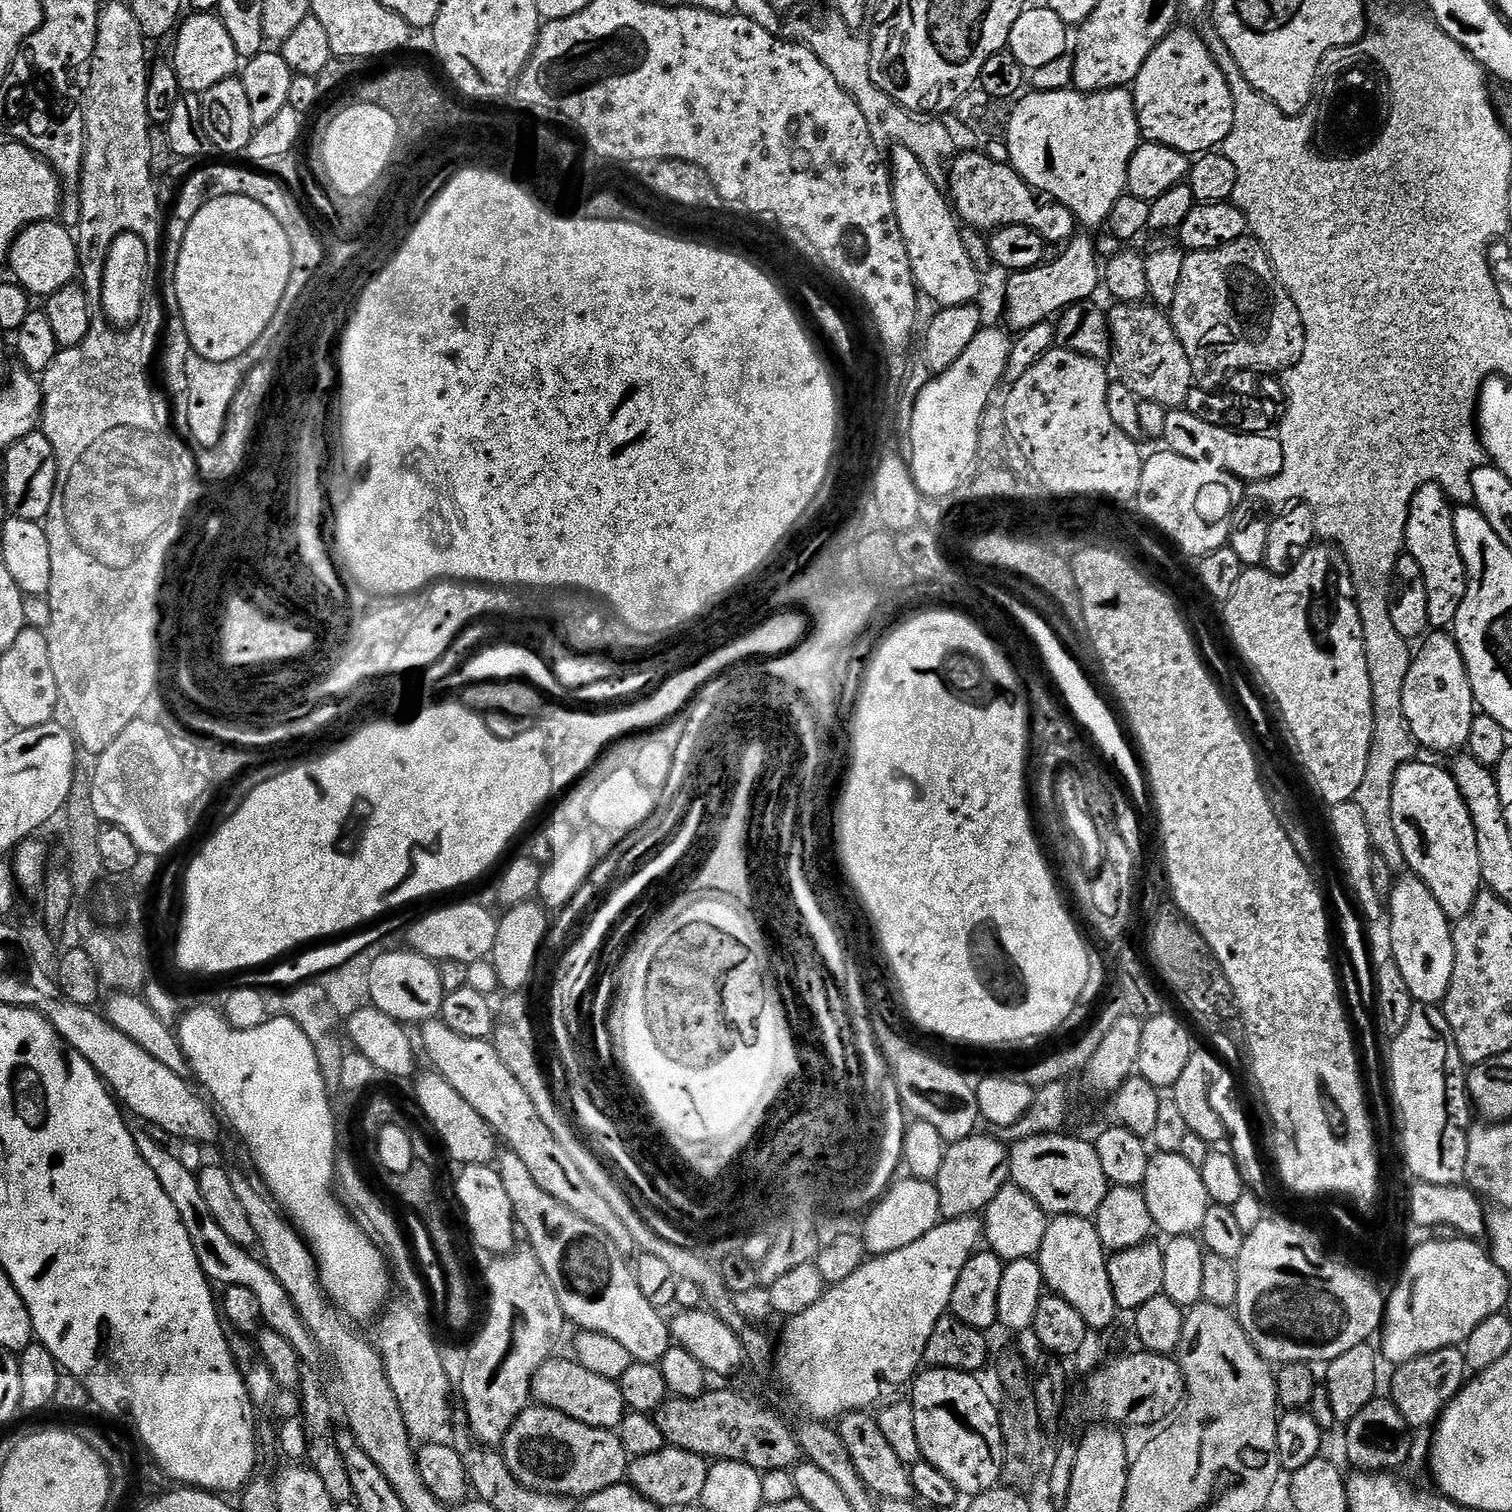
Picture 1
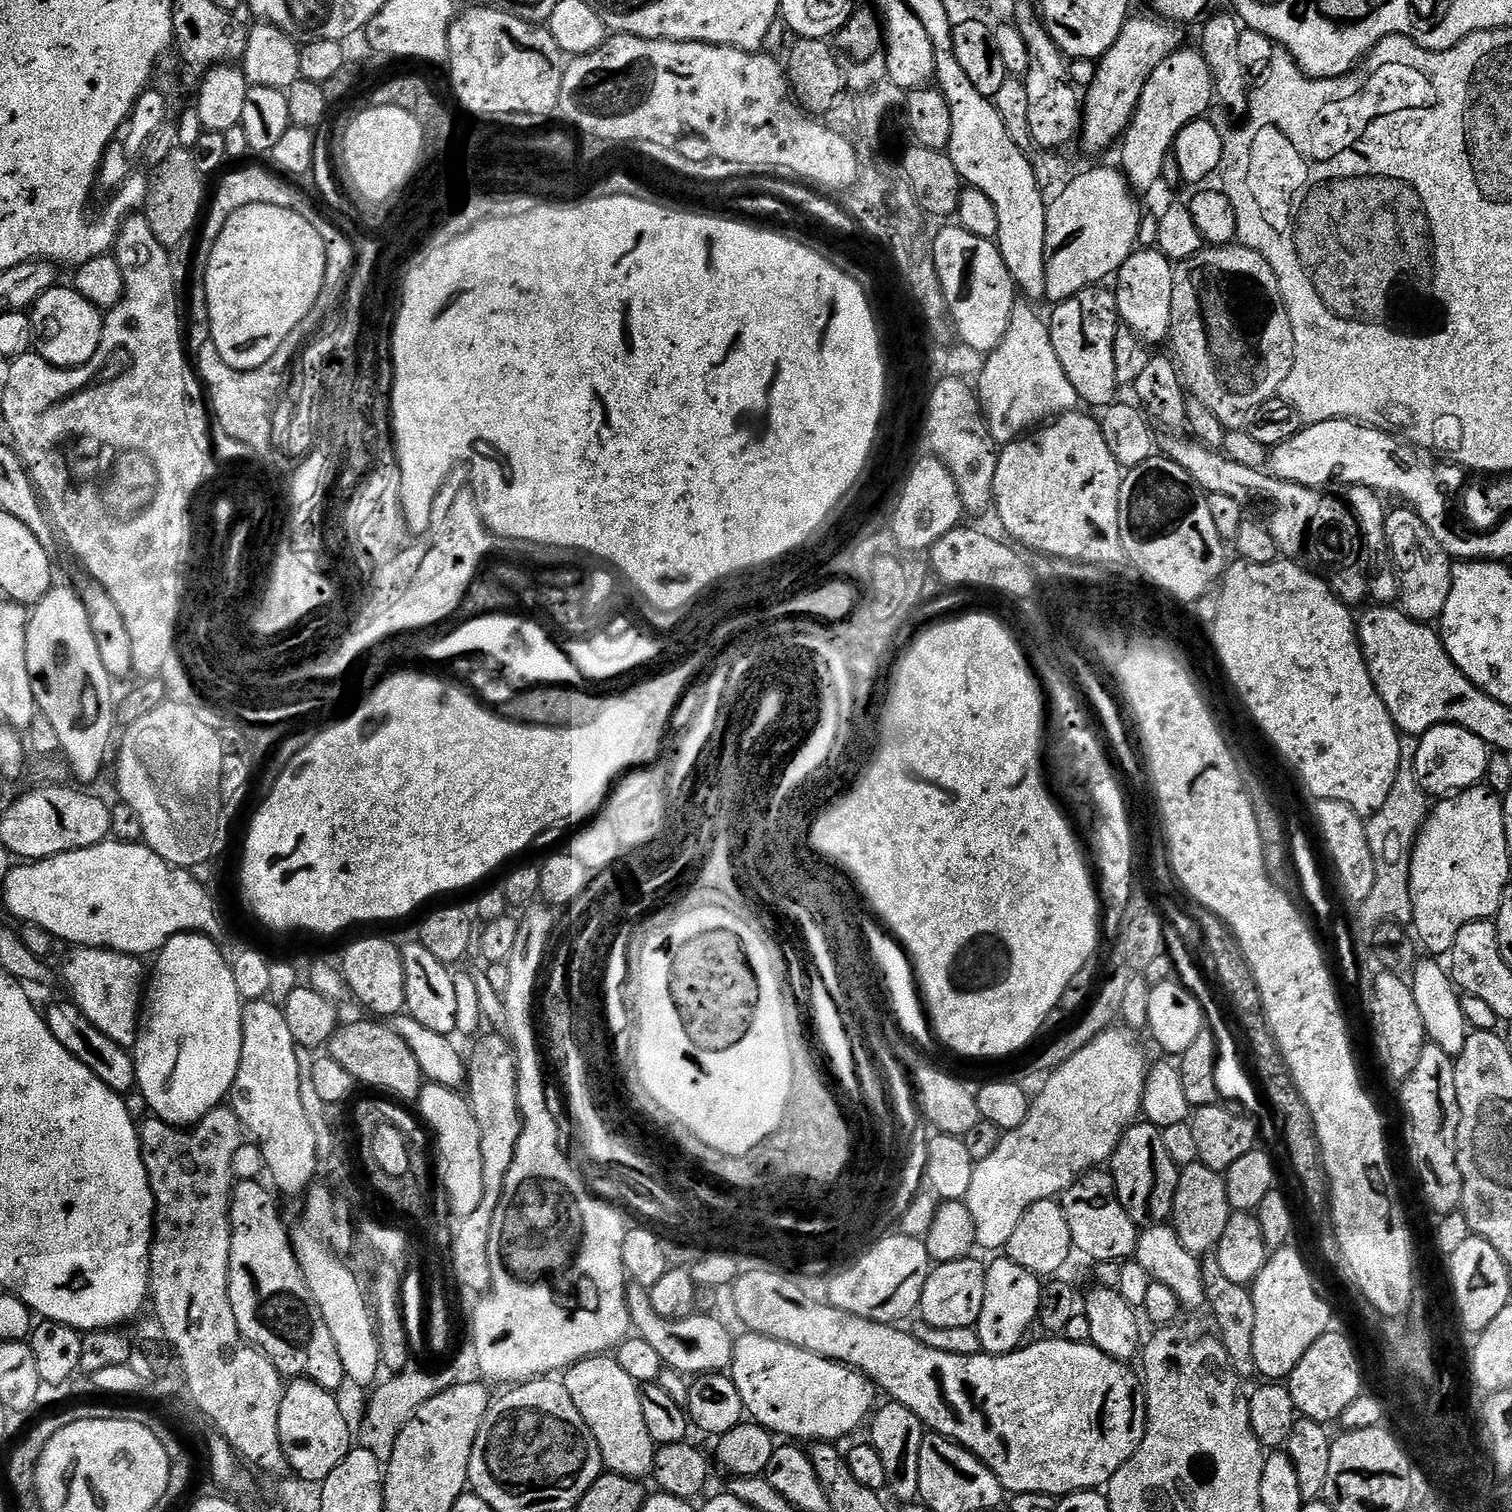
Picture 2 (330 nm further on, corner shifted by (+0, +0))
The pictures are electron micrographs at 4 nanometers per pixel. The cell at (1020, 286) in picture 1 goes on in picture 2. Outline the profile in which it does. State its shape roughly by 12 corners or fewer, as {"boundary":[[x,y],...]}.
{"boundary":[[1133,15],[1082,100],[1082,141],[1123,137],[1142,90],[1185,43],[1175,23]]}

